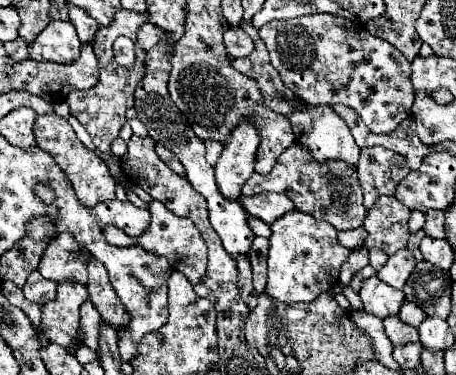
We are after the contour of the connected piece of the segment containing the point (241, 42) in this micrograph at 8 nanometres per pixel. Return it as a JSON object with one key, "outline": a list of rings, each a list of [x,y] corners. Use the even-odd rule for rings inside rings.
{"outline":[[[238,26],[238,28],[228,28],[224,34],[224,44],[230,56],[248,56],[254,50],[252,38]]]}

